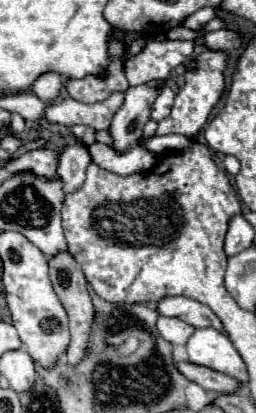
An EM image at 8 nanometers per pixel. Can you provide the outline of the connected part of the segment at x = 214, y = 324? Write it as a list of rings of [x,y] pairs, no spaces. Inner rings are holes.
[[[167,296],[167,298],[161,298],[157,302],[157,312],[159,316],[171,316],[171,318],[179,318],[195,328],[217,328],[221,332],[223,330],[223,324],[221,320],[211,312],[209,306],[197,302],[197,300],[191,300],[191,298],[185,298],[185,296]]]

